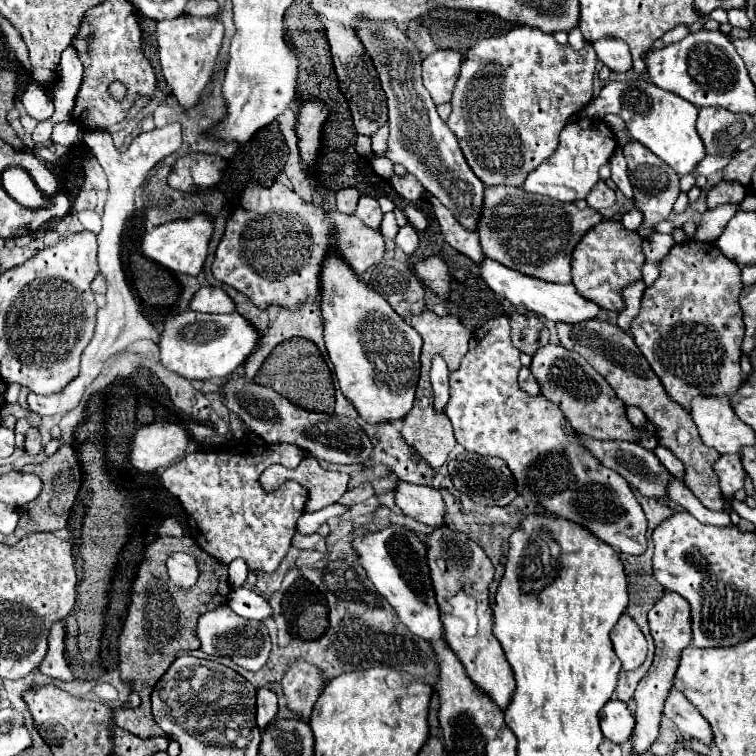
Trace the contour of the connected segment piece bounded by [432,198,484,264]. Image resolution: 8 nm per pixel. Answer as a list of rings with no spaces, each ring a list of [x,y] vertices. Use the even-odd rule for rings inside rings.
[[[432,198],[432,206],[434,206],[434,216],[440,224],[444,240],[454,250],[472,258],[476,264],[480,264],[484,254],[482,254],[482,248],[480,248],[480,242],[478,242],[478,234],[472,232],[472,230],[464,230],[464,226],[460,226],[460,222],[456,222],[454,214],[440,200]]]

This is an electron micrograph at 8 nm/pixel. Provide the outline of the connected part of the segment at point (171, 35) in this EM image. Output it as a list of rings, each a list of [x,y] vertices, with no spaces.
[[[182,14],[174,20],[162,20],[158,22],[158,48],[160,48],[160,64],[162,64],[162,74],[172,88],[174,96],[184,108],[192,108],[198,102],[200,92],[206,88],[210,82],[222,36],[224,36],[224,26],[220,20],[202,20],[194,18],[188,14]]]

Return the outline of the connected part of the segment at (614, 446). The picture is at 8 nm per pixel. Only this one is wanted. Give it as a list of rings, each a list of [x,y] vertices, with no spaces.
[[[578,436],[578,438],[600,462],[604,462],[606,468],[622,474],[628,480],[628,484],[636,488],[642,496],[666,498],[666,482],[670,480],[670,472],[660,464],[660,460],[652,452],[646,452],[636,442],[626,442],[626,440],[596,440],[596,438],[584,438],[584,436]]]

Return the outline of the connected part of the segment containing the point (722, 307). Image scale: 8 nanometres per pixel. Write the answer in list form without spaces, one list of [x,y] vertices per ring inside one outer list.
[[[686,242],[672,246],[660,260],[658,270],[660,276],[644,290],[640,314],[630,326],[636,346],[672,400],[686,410],[698,394],[732,396],[744,380],[740,370],[740,346],[744,338],[738,306],[738,296],[744,288],[740,268],[724,258],[714,244]]]

